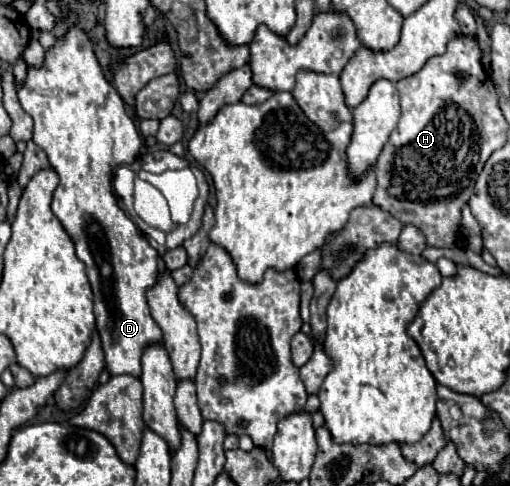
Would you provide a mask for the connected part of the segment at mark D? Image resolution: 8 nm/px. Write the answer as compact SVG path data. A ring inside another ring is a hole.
M77 25L69 27L61 37L55 37L55 45L45 51L45 61L41 67L27 69L27 77L19 87L19 101L35 121L33 141L45 149L51 167L59 175L59 185L53 193L51 207L73 239L77 257L87 267L87 277L95 295L95 325L101 335L107 369L111 375L129 373L139 377L143 347L161 341L161 329L151 317L145 297L145 289L157 281L159 263L157 251L149 245L147 237L137 229L133 219L127 217L127 213L121 209L117 195L113 193L111 177L115 167L129 165L137 159L143 139L137 133L133 119L125 113L125 103L117 89L105 79L105 73L93 51L93 43Z

